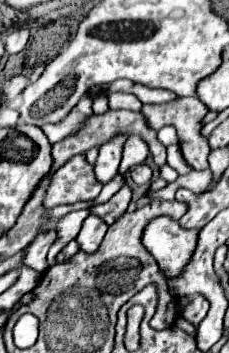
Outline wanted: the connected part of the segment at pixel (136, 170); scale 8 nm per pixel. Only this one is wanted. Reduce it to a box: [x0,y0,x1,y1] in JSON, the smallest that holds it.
[131,165,153,185]

